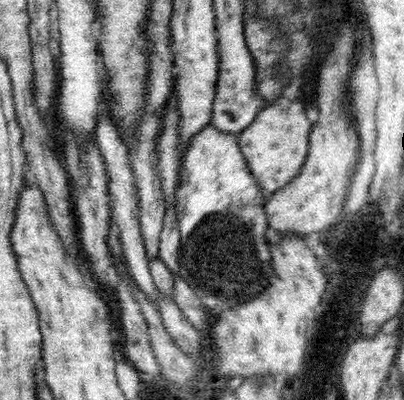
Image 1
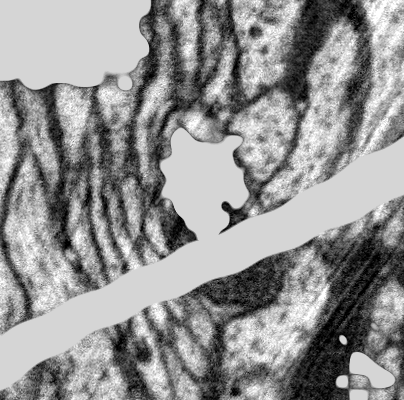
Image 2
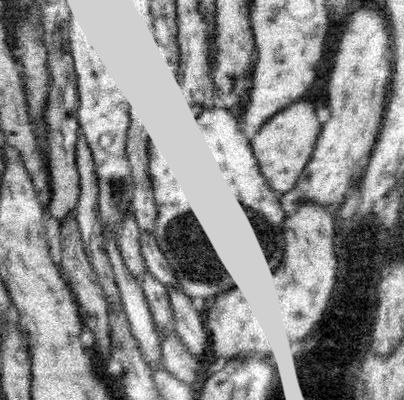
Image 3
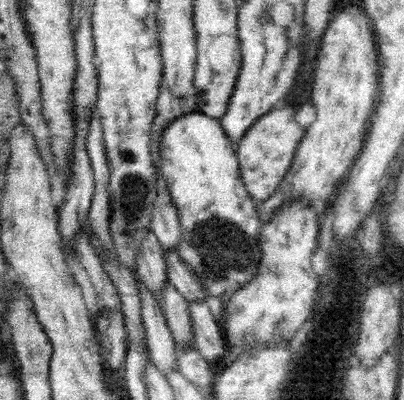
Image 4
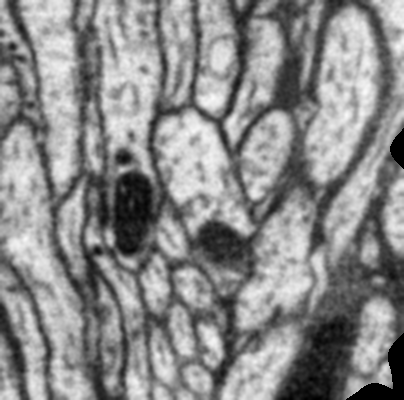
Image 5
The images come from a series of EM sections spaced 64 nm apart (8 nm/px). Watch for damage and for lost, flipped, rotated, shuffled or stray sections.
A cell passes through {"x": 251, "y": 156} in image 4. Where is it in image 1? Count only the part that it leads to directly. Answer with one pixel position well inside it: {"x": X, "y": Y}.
{"x": 278, "y": 144}

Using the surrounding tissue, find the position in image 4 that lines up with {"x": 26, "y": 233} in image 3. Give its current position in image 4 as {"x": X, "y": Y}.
{"x": 38, "y": 226}

